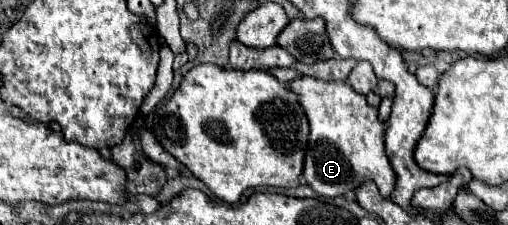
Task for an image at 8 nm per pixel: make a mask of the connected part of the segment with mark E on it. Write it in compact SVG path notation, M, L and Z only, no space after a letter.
M301 76L291 80L287 90L297 94L311 126L303 162L303 178L307 184L319 196L341 196L369 178L375 180L381 196L389 196L395 186L395 174L385 154L385 128L377 118L377 108L371 108L365 96L357 94L347 82L323 82Z

